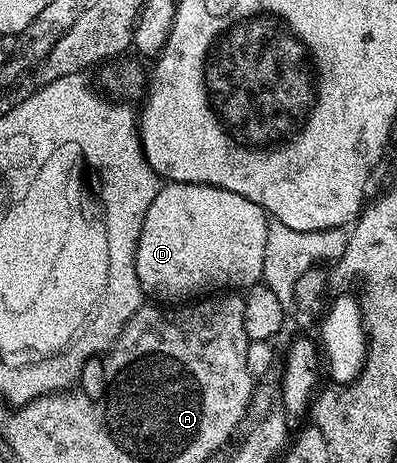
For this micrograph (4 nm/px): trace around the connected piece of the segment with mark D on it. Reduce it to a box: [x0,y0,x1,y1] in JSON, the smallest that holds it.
[135,182,270,302]

